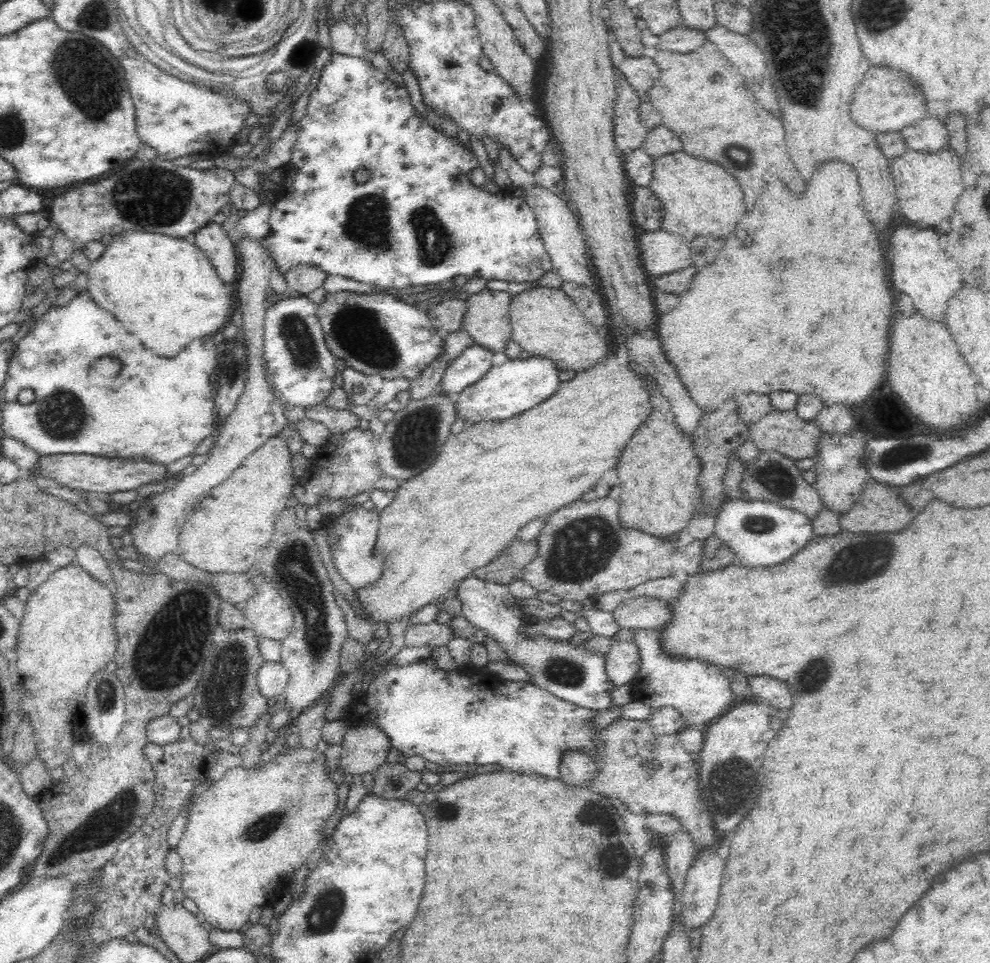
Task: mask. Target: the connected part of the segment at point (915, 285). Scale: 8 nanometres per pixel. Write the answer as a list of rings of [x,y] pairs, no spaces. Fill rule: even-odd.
[[[905,224],[892,234],[892,284],[898,292],[906,292],[914,300],[914,308],[928,320],[944,320],[946,304],[962,286],[962,274],[956,272],[956,262],[946,258],[940,248],[940,234],[934,228],[916,228]]]

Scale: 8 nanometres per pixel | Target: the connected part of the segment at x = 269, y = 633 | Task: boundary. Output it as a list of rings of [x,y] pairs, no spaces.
[[[255,569],[250,570],[250,579],[256,594],[241,605],[247,626],[254,628],[258,636],[282,641],[294,624],[294,615],[288,602]]]

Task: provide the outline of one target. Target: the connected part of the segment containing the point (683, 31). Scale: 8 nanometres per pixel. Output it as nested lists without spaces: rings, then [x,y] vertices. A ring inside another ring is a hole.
[[[678,25],[657,38],[658,48],[680,54],[694,52],[706,41],[705,33]]]

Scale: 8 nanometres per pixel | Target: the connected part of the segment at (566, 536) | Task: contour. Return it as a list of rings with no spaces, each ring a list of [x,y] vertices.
[[[604,497],[581,498],[563,506],[546,518],[544,527],[536,538],[536,558],[524,567],[522,579],[536,591],[551,592],[562,600],[579,601],[591,606],[601,594],[614,590],[630,590],[657,578],[673,577],[678,570],[694,575],[700,572],[702,552],[706,539],[690,541],[683,549],[672,547],[674,538],[660,539],[644,531],[624,527],[619,519],[620,500]]]

